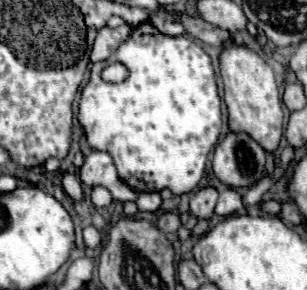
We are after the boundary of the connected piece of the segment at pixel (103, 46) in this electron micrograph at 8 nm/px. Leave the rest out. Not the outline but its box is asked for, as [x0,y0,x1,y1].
[90,25,130,63]

